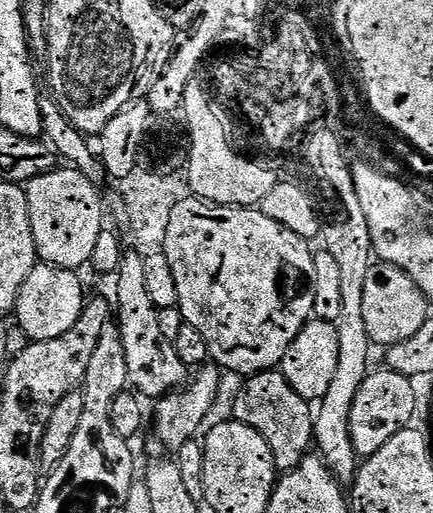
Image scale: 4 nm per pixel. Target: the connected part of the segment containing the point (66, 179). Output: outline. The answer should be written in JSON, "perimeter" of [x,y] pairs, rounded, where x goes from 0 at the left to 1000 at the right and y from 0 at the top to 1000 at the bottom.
{"perimeter":[[[132,324],[95,343],[76,343],[53,372],[85,501],[134,522],[185,526],[192,515],[196,520],[212,505],[212,489],[236,450],[231,419],[242,407],[242,400],[231,398],[231,374],[208,347],[164,324]]]}

